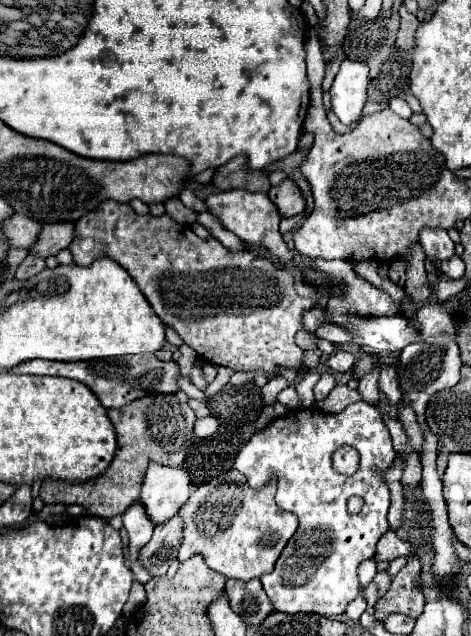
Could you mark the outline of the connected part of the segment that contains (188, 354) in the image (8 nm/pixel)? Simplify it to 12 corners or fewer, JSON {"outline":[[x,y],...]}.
{"outline":[[180,345],[182,357],[178,365],[182,377],[190,379],[196,351],[188,345]]}

